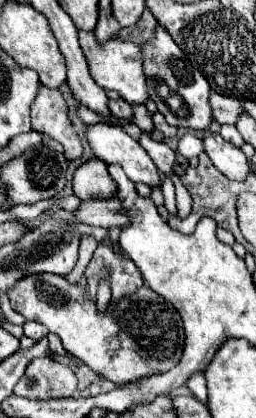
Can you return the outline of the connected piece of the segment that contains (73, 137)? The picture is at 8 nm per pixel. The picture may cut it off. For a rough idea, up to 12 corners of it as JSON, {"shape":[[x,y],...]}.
{"shape":[[40,87],[32,129],[64,145],[66,159],[82,155],[80,137],[58,89]]}

